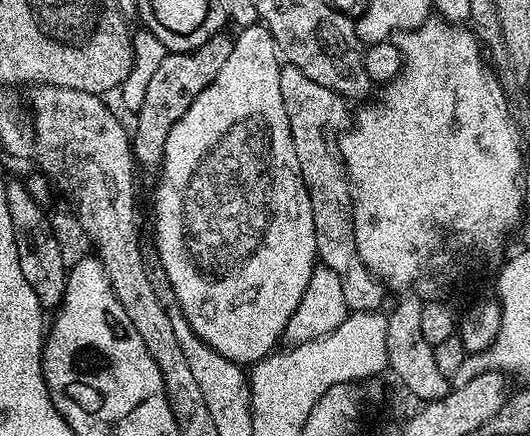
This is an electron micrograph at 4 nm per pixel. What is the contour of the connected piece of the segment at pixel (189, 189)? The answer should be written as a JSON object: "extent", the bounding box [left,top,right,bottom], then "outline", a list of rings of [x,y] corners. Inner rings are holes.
{"extent":[154,25,318,365],"outline":[[[263,25],[254,27],[241,27],[238,34],[233,38],[232,48],[230,49],[230,57],[226,60],[226,65],[222,65],[222,69],[218,72],[218,77],[214,77],[214,81],[210,81],[210,85],[206,89],[202,89],[202,93],[198,93],[198,97],[194,97],[194,101],[190,105],[190,109],[186,109],[186,113],[182,113],[182,117],[178,117],[178,121],[174,125],[174,129],[170,129],[170,137],[166,137],[166,149],[164,150],[164,161],[158,168],[160,174],[160,184],[156,187],[156,244],[154,250],[160,256],[162,265],[166,269],[166,275],[170,279],[174,293],[177,294],[178,303],[182,307],[182,312],[186,315],[186,321],[193,327],[194,333],[202,339],[208,346],[212,346],[214,350],[228,358],[230,361],[239,365],[255,365],[261,359],[265,359],[267,355],[277,350],[278,344],[281,342],[286,325],[290,321],[290,317],[294,313],[294,309],[298,309],[298,301],[302,301],[302,293],[306,293],[306,285],[310,285],[310,277],[312,270],[318,266],[318,256],[316,253],[316,230],[314,229],[314,213],[310,205],[310,197],[308,190],[304,184],[302,177],[302,169],[298,165],[298,153],[294,153],[294,141],[290,133],[290,125],[286,117],[286,105],[282,101],[282,85],[280,84],[280,69],[282,66],[281,56],[278,54],[278,48],[272,34],[268,32],[268,28]]]}

